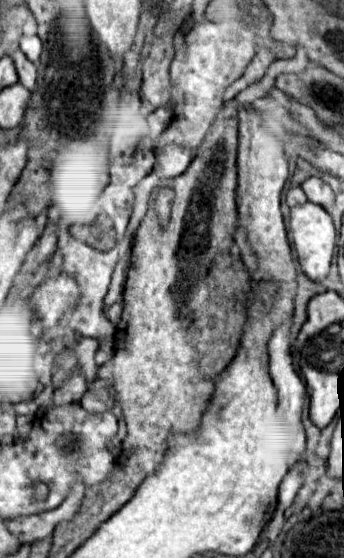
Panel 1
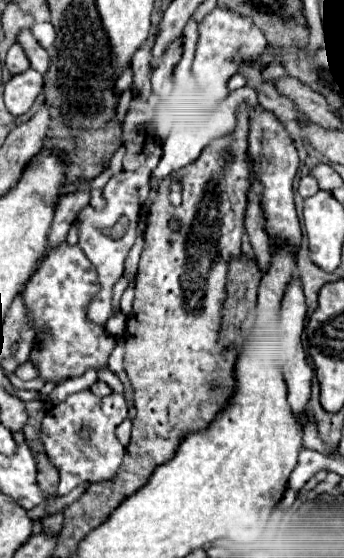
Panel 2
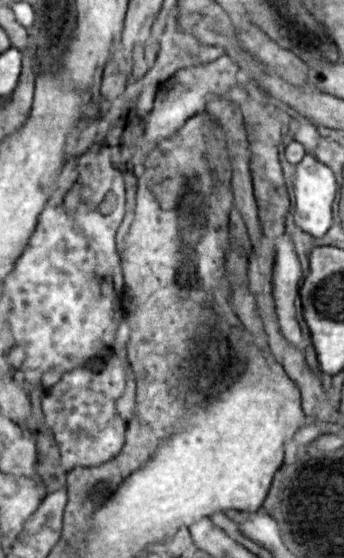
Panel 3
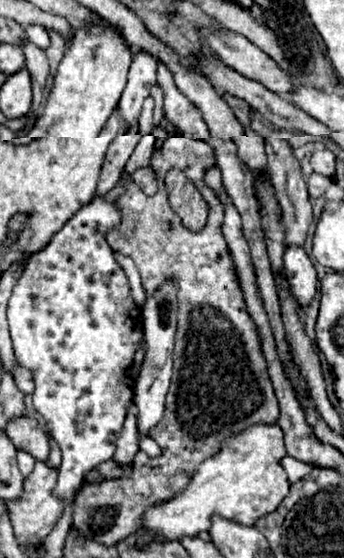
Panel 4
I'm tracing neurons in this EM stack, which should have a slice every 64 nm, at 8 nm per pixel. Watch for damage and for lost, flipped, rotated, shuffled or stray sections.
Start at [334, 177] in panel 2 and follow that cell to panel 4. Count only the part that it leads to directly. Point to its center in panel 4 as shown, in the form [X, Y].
[324, 161]

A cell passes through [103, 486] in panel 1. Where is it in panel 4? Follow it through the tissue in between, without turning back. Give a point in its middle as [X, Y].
[221, 386]

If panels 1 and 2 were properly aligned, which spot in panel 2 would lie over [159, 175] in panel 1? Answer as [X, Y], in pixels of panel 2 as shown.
[170, 162]

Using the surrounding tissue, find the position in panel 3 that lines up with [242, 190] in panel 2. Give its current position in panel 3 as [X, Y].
[228, 159]

